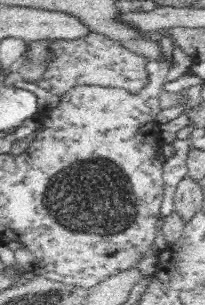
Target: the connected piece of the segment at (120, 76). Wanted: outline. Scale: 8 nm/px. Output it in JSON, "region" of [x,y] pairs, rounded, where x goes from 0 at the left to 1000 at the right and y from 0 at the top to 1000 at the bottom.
{"region":[[[429,105],[371,131],[259,134],[268,187],[239,210],[220,252],[180,275],[263,311],[298,315],[366,279],[463,279],[488,285],[605,289],[663,305],[722,262],[712,213],[727,203],[702,184],[654,177],[502,115]]]}

